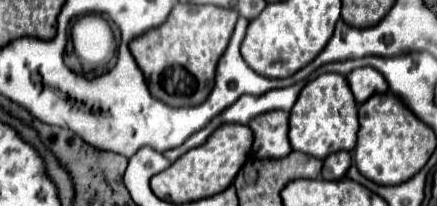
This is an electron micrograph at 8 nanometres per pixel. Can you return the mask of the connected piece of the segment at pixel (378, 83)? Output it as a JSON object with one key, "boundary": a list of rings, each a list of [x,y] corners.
{"boundary":[[[361,67],[361,69],[351,71],[347,75],[347,81],[349,81],[349,87],[351,87],[351,91],[355,95],[355,101],[359,105],[375,93],[387,93],[389,91],[389,85],[387,85],[385,77],[379,71],[375,71],[373,67]]]}

